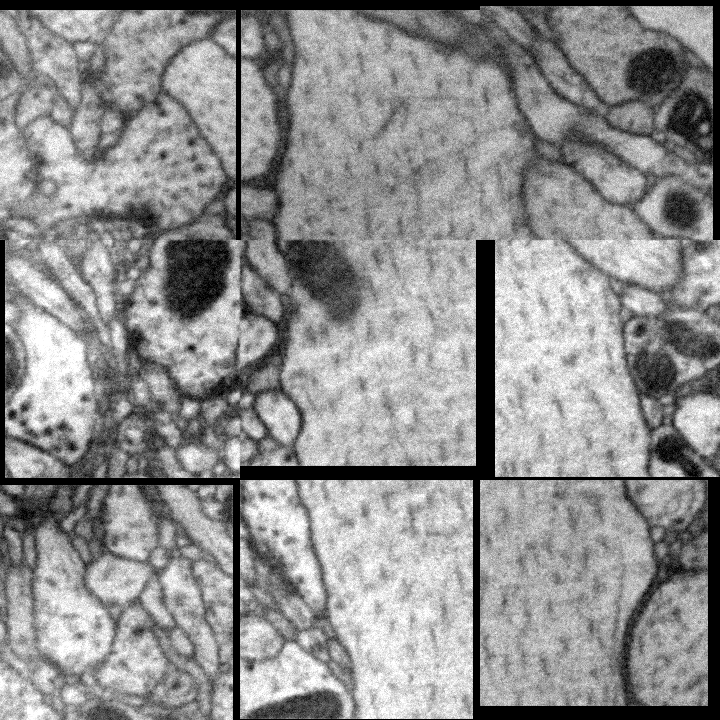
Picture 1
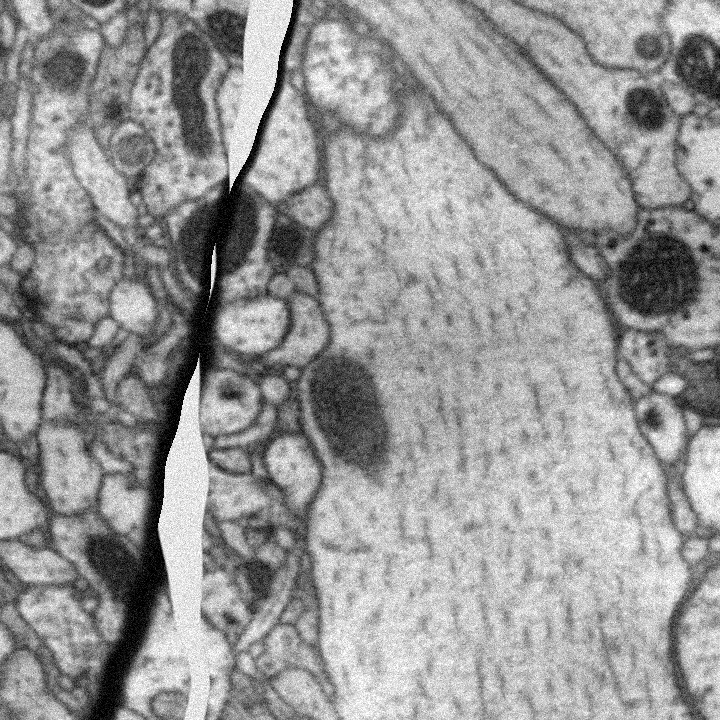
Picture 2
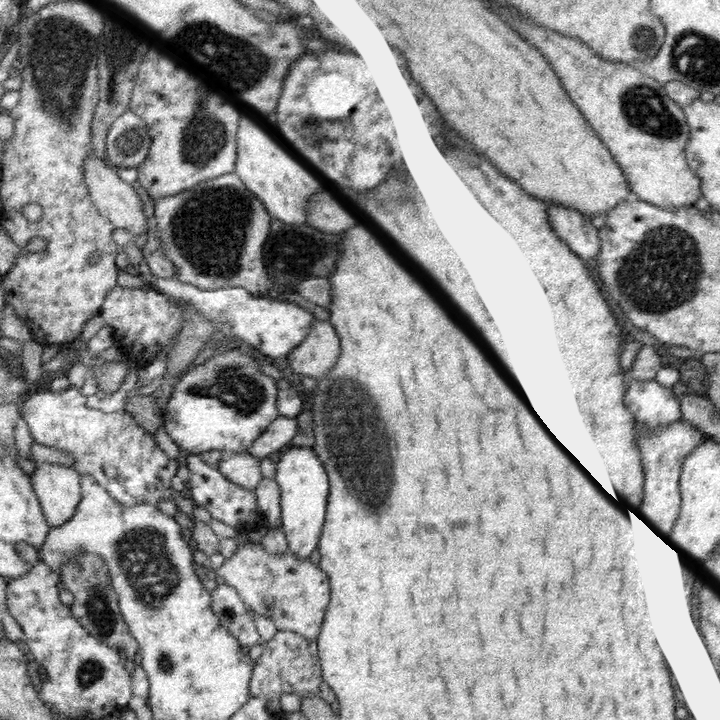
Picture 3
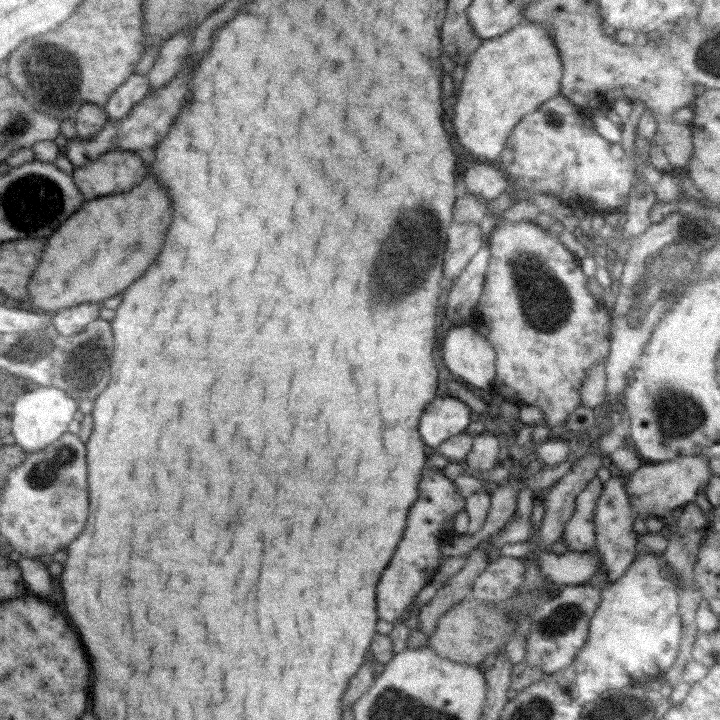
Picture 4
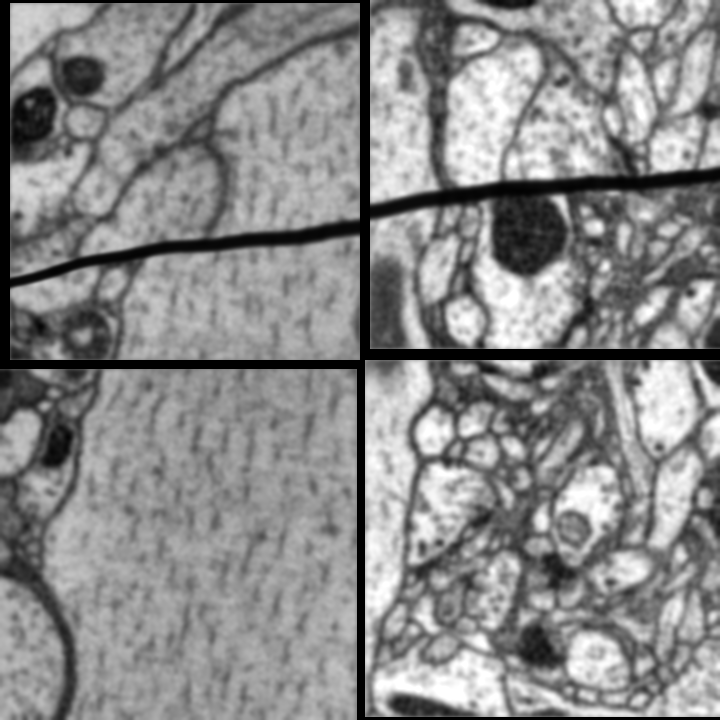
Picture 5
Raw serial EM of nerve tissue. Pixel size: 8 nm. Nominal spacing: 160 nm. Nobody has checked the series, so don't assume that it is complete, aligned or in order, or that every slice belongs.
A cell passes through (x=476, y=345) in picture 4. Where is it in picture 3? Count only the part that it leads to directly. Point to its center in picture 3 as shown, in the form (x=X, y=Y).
(x=275, y=327)

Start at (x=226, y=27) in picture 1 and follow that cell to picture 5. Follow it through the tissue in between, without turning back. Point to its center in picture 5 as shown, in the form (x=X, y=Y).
(x=469, y=37)

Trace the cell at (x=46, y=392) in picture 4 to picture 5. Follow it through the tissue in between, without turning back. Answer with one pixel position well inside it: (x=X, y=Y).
(x=20, y=434)

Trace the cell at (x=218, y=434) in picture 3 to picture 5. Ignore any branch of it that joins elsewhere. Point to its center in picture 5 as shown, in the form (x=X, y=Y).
(x=474, y=422)

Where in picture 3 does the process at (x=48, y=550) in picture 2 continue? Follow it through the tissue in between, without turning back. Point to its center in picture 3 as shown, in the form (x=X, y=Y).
(x=1, y=558)

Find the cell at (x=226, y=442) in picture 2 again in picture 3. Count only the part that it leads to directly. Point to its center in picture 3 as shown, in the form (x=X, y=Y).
(x=281, y=432)

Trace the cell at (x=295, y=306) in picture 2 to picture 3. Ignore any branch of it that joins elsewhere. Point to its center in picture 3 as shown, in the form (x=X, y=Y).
(x=314, y=358)

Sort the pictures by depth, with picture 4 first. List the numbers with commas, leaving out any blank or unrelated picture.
4, 1, 5, 2, 3

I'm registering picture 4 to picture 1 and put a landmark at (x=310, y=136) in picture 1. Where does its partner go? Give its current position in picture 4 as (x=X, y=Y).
(x=409, y=127)

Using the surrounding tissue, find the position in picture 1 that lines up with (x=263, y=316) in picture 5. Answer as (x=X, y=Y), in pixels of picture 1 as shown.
(x=458, y=315)

